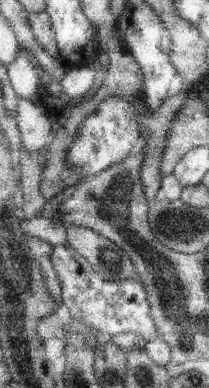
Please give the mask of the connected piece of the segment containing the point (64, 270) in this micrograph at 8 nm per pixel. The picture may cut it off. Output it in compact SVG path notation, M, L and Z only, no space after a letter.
M53 245L51 254L56 272L62 284L62 303L70 310L71 318L84 320L87 325L98 329L100 333L140 333L146 342L159 339L153 317L150 316L150 304L146 298L144 284L137 276L122 278L118 282L108 281L102 274L91 269L88 261L71 249L69 245Z

